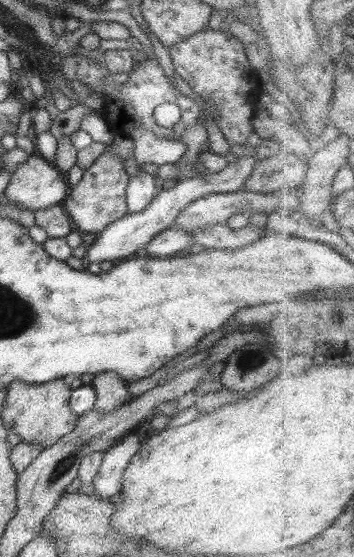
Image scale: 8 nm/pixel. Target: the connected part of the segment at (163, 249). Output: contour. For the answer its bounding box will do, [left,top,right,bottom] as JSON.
[144,228,192,258]

